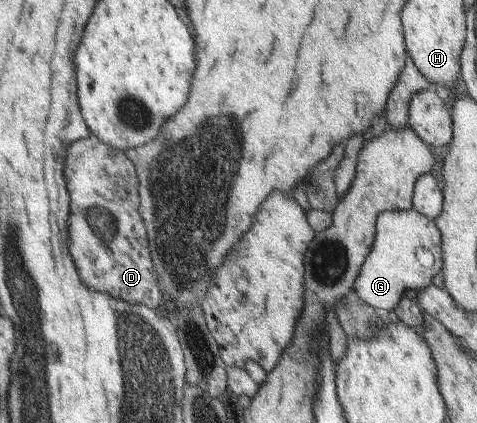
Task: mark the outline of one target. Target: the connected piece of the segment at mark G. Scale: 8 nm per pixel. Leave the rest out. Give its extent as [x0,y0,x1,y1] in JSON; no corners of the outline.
[353,209,441,314]

